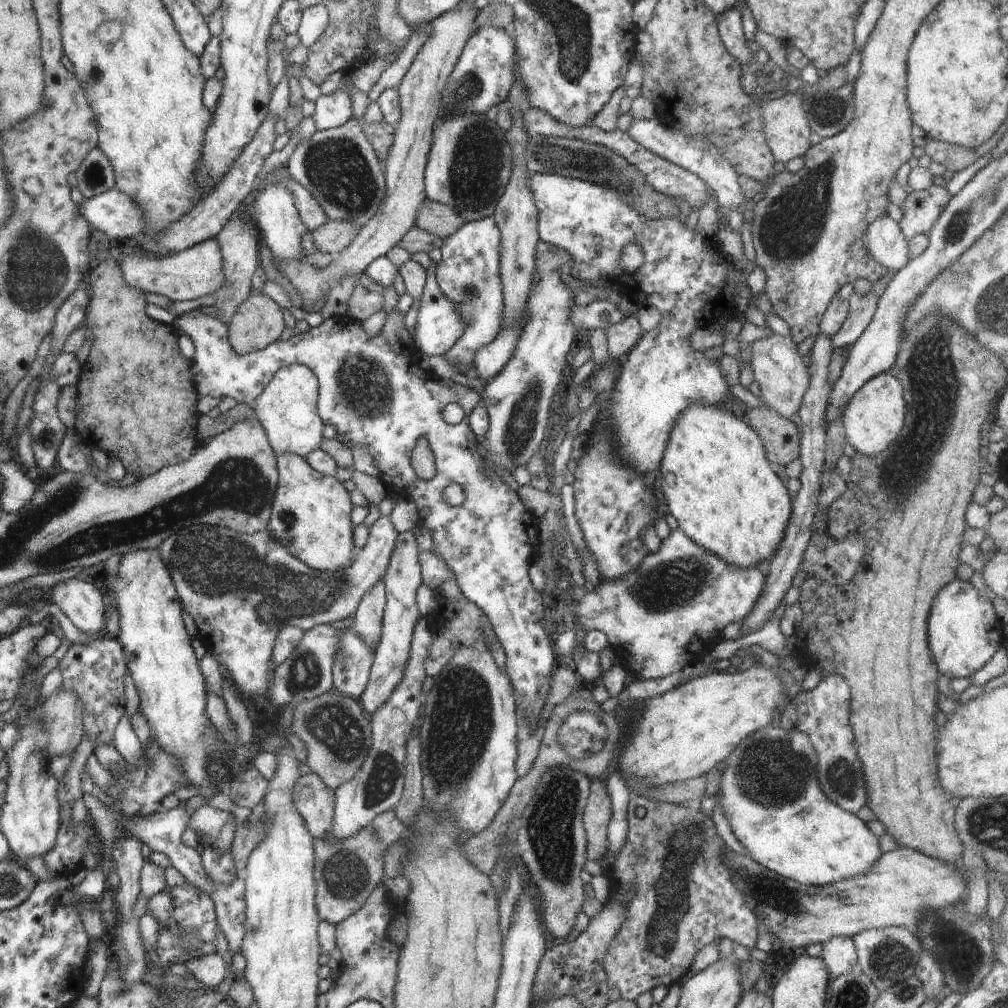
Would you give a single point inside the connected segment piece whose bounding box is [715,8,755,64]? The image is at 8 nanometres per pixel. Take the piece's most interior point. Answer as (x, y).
(730, 28)

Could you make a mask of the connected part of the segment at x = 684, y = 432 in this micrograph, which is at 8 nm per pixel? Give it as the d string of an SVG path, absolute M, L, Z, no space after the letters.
M690 404L672 426L670 440L655 475L660 476L662 494L668 511L678 522L679 530L690 540L696 540L704 550L736 568L762 565L776 554L792 516L793 498L788 494L785 483L773 471L760 438L745 420L717 406Z

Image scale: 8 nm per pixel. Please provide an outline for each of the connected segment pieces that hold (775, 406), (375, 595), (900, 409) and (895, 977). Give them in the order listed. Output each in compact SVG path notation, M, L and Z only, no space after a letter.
M776 333L770 334L766 338L753 342L750 352L746 355L752 364L754 379L762 391L761 400L782 418L796 422L804 394L810 386L810 374L808 374L808 367L805 366L794 340L790 335L784 337Z
M380 578L376 586L372 590L366 590L366 594L362 596L352 622L352 628L358 634L358 638L364 640L364 644L372 652L375 652L380 640L385 604L386 584L384 578Z
M881 373L867 381L853 394L843 415L843 432L847 444L856 449L856 453L874 458L874 456L886 452L896 442L896 438L901 435L907 416L904 390L901 383L890 374Z
M904 927L866 929L853 938L858 968L870 978L879 992L915 974L915 968L924 951L916 935Z

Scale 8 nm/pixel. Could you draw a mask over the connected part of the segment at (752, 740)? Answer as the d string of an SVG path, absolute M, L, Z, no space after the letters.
M766 726L746 736L726 758L717 796L734 838L749 852L746 856L800 884L828 886L866 872L883 852L878 837L869 830L866 822L842 810L822 794L815 765L816 752L800 730Z

